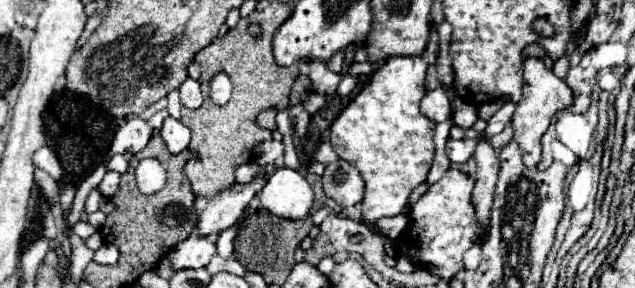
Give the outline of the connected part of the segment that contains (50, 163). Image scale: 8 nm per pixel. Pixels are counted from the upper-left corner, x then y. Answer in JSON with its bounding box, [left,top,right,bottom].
[33,146,61,180]

